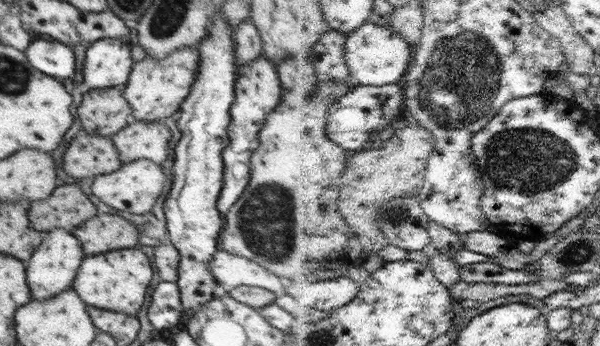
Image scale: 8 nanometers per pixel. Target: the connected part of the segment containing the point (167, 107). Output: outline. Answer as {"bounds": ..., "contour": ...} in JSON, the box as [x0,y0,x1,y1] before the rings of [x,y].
{"bounds":[123,45,199,122],"contour":[[[199,45],[177,47],[163,59],[147,55],[143,60],[134,62],[123,88],[123,97],[133,109],[133,119],[161,122],[162,119],[171,117],[175,111],[180,111],[181,103],[191,92],[191,84],[197,72],[199,72]]]}

